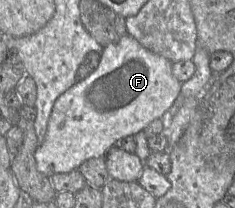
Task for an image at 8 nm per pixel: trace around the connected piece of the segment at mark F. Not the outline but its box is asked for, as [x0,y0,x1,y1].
[35,34,182,177]

